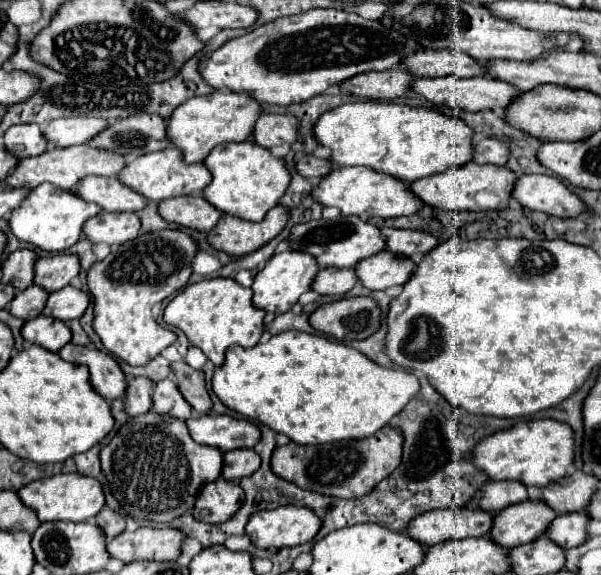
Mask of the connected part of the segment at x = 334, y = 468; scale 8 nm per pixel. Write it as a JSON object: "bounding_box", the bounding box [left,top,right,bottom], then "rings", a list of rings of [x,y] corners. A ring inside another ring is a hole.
{"bounding_box":[272,425,402,499],"rings":[[[386,425],[372,437],[362,441],[336,441],[334,445],[294,445],[278,447],[272,455],[272,471],[302,489],[318,491],[322,495],[354,499],[368,495],[382,479],[386,479],[402,461],[402,431]]]}

